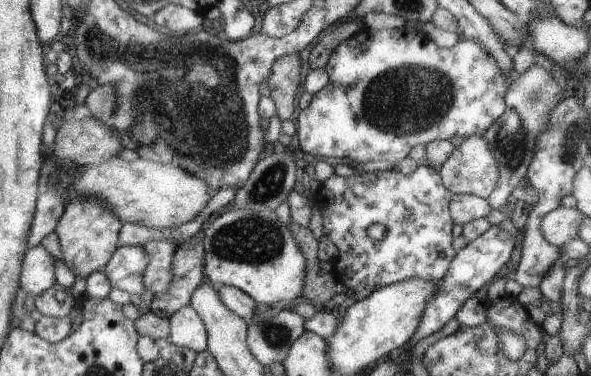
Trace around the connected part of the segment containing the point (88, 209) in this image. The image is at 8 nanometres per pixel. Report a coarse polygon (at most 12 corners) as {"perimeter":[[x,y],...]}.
{"perimeter":[[75,196],[54,231],[65,265],[86,278],[120,246],[123,223]]}

